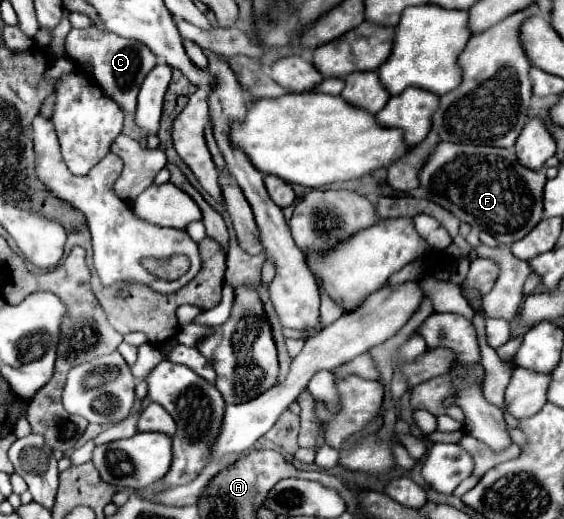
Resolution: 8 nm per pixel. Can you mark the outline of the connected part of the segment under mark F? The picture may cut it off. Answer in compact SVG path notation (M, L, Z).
M439 142L419 174L419 192L455 214L461 222L491 234L499 244L513 244L543 218L545 174L517 162L511 148Z

